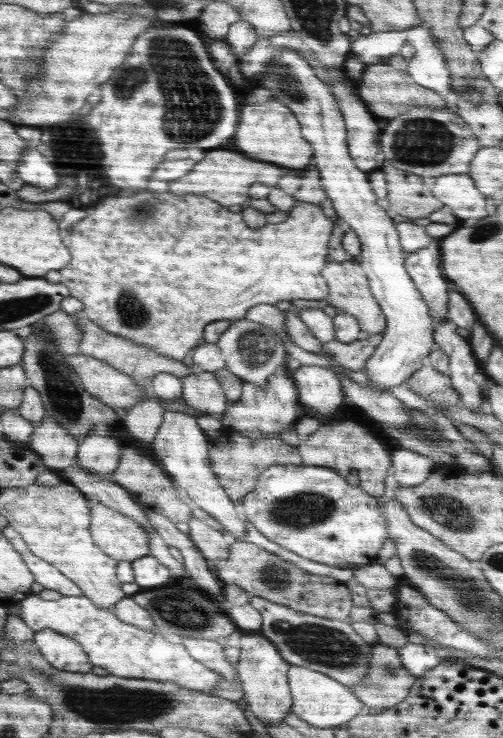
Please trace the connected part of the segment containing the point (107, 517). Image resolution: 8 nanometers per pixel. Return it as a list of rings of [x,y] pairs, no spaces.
[[[102,503],[90,508],[91,537],[102,552],[120,564],[150,554],[148,533],[138,521]]]

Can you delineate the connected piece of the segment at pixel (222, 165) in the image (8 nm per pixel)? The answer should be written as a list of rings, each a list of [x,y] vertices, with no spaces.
[[[212,150],[194,166],[192,172],[188,172],[186,176],[182,176],[178,180],[172,180],[170,192],[178,194],[178,196],[202,194],[202,196],[206,196],[206,198],[226,207],[236,206],[236,204],[245,206],[249,201],[246,190],[250,188],[250,184],[260,182],[260,184],[276,186],[284,174],[286,174],[286,170],[280,166],[260,162],[260,160],[252,160],[252,158],[246,158],[244,154],[238,156],[238,152],[232,152],[232,150]]]

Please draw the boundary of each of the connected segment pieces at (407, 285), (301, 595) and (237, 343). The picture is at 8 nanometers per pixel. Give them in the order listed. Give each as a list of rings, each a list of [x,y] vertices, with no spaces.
[[[285,48],[272,62],[260,84],[262,88],[268,88],[276,100],[288,106],[296,114],[300,124],[304,124],[302,136],[314,148],[314,166],[322,174],[334,210],[338,210],[336,216],[344,220],[342,223],[348,224],[349,228],[352,226],[350,229],[358,235],[362,243],[357,260],[368,277],[371,294],[385,316],[381,341],[366,361],[363,370],[366,370],[368,378],[372,381],[370,386],[366,386],[382,392],[386,388],[404,383],[423,365],[423,358],[436,349],[433,339],[436,320],[406,272],[406,252],[401,247],[395,223],[390,220],[392,215],[386,214],[384,208],[376,204],[376,196],[370,188],[366,172],[358,170],[352,158],[348,156],[346,128],[342,114],[334,104],[334,96],[322,84],[323,81],[314,76],[312,70],[311,64],[308,64],[303,56],[298,56],[295,50]]]
[[[236,539],[229,543],[227,557],[216,561],[216,575],[225,584],[235,584],[254,597],[287,606],[304,614],[351,623],[350,611],[354,606],[352,594],[345,583],[326,575],[316,575],[298,568],[260,546]]]
[[[241,319],[230,320],[230,326],[215,342],[222,351],[226,368],[243,382],[255,384],[257,387],[267,387],[267,378],[276,373],[289,373],[287,352],[280,344],[279,335],[275,330],[263,324]]]

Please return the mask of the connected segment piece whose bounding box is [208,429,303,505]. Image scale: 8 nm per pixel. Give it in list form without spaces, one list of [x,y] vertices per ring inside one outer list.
[[[225,429],[209,439],[209,459],[212,470],[220,486],[224,488],[230,500],[238,505],[255,487],[257,478],[272,465],[302,465],[303,460],[296,443],[286,444],[282,439],[253,439]]]

